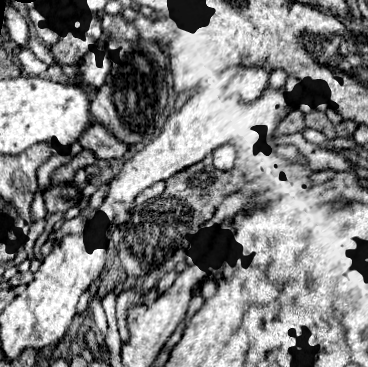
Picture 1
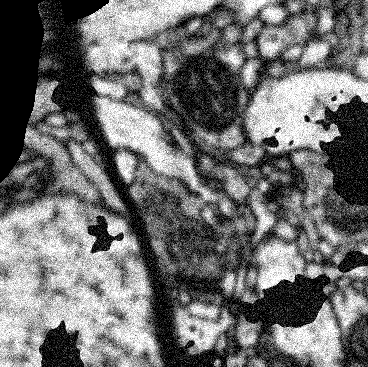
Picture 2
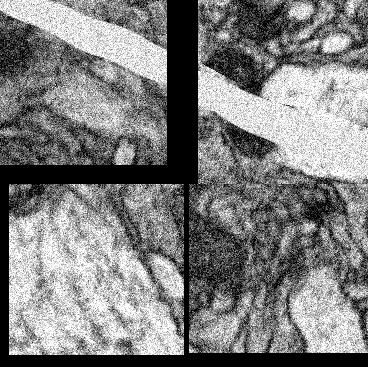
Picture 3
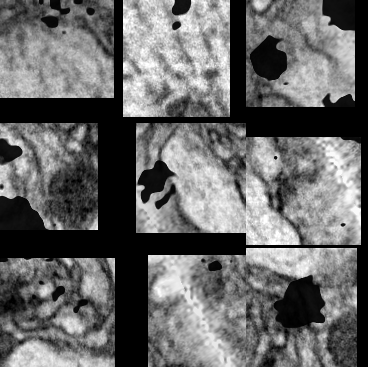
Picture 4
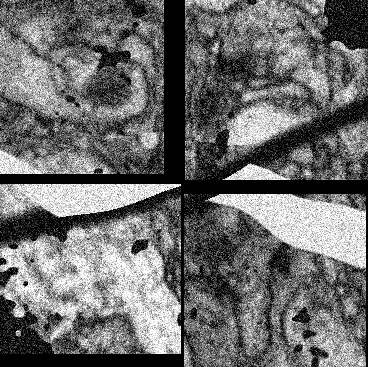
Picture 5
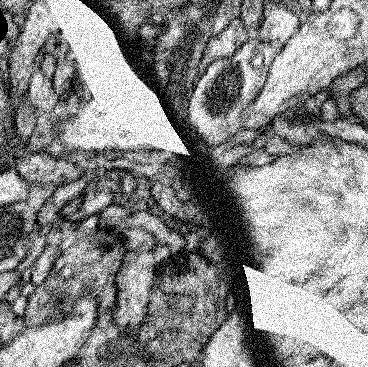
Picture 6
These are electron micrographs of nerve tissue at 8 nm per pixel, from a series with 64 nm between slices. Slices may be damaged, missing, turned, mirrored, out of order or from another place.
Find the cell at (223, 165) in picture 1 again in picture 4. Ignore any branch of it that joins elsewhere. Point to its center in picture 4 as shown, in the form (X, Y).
(167, 289)

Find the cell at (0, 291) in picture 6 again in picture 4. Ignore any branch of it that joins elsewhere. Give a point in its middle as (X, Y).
(239, 132)

